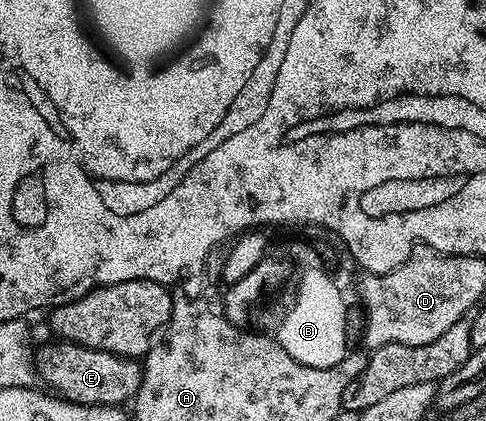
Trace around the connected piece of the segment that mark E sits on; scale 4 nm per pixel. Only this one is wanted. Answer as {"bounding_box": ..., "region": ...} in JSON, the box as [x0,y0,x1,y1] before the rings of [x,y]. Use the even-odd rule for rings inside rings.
{"bounding_box":[33,342,142,404],"region":[[[54,342],[33,353],[33,366],[37,379],[47,389],[74,404],[117,404],[133,401],[142,385],[142,365],[129,356],[117,356],[104,350],[85,348],[83,344]]]}

